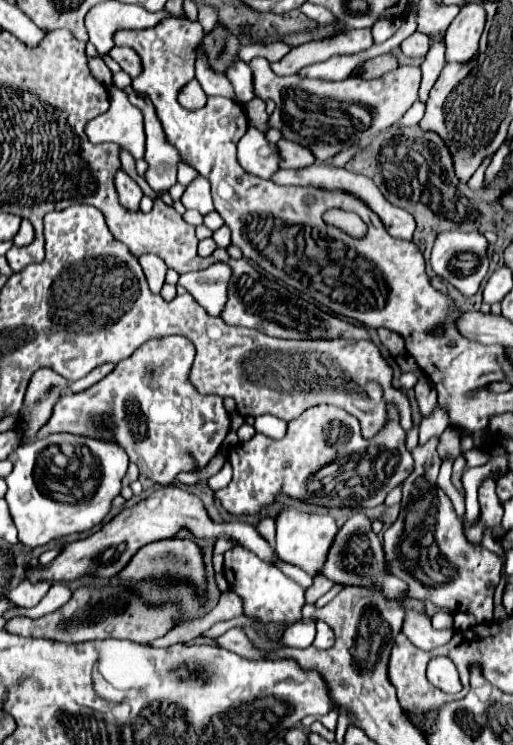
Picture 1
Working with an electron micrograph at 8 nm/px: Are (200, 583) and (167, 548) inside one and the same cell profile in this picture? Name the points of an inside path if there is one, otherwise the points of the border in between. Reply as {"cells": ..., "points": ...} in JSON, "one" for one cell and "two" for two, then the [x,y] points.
{"cells":"one","points":[[186,553]]}

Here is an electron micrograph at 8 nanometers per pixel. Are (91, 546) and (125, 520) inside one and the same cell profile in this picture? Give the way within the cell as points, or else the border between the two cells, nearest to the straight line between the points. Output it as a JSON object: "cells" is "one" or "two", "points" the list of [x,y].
{"cells":"one","points":[[113,538]]}

